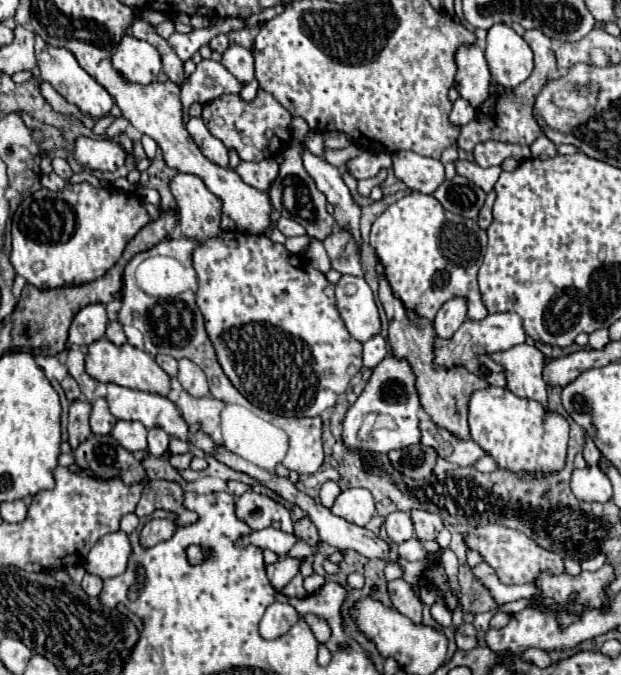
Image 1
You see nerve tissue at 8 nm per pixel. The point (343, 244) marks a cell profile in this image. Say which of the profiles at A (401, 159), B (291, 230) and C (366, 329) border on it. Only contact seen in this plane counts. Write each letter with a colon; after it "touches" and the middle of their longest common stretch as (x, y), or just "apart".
A: apart
B: apart
C: touches (352, 275)

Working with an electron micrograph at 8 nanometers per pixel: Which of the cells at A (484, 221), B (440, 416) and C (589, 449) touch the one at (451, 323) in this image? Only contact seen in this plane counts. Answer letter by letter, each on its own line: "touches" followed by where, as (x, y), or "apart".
A: apart
B: touches (433, 329)
C: apart

